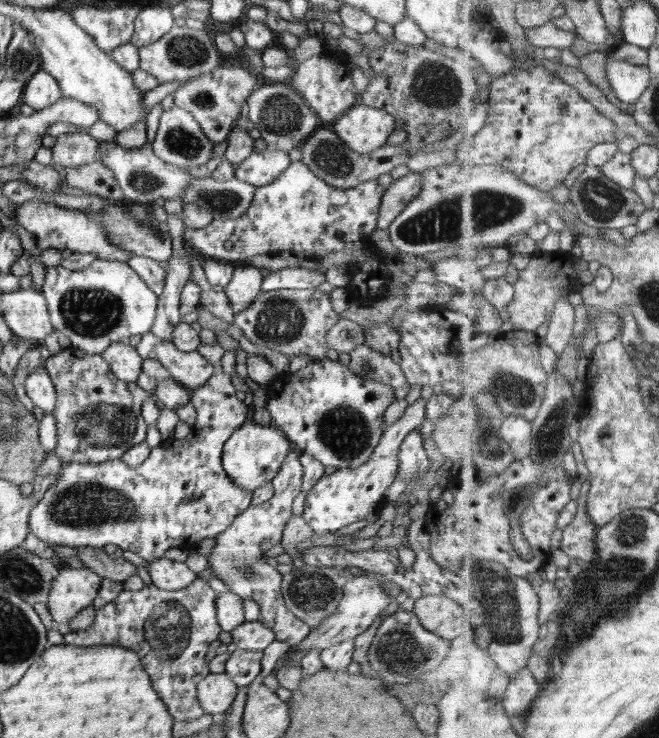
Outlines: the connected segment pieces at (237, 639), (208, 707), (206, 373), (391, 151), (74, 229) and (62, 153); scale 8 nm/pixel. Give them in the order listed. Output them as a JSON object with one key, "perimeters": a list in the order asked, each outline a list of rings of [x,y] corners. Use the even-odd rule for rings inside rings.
{"perimeters":[[[[245,621],[230,633],[232,634],[232,642],[237,645],[237,648],[245,651],[263,651],[276,640],[272,629],[260,621]]],[[[208,674],[197,685],[197,698],[204,712],[217,717],[232,706],[239,688],[228,674]]],[[[152,332],[142,335],[135,348],[142,360],[160,362],[169,376],[190,392],[208,381],[216,370],[198,351],[182,351],[173,341],[158,339]]],[[[325,127],[314,130],[312,136],[304,140],[300,150],[302,162],[318,178],[338,189],[352,189],[358,187],[362,182],[378,179],[379,176],[390,172],[396,166],[405,164],[411,157],[406,144],[400,144],[400,146],[384,144],[369,154],[358,154],[354,150],[350,150],[334,131]]],[[[24,202],[24,204],[17,206],[15,220],[24,230],[34,236],[36,245],[41,251],[58,249],[60,251],[72,251],[74,254],[88,253],[94,254],[96,259],[102,261],[115,261],[127,265],[134,256],[131,252],[113,246],[110,243],[109,233],[100,222],[91,220],[81,212],[65,209],[55,203]]],[[[88,130],[68,132],[56,137],[52,150],[52,160],[63,167],[79,167],[97,160],[100,141],[92,137]]]]}

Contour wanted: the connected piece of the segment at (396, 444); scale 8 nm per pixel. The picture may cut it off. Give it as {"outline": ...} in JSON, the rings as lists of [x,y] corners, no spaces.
{"outline":[[[416,401],[407,406],[401,418],[394,422],[394,424],[387,426],[382,432],[380,442],[378,442],[376,450],[372,452],[372,456],[368,458],[368,462],[364,462],[362,466],[356,468],[337,469],[335,473],[322,476],[322,478],[317,481],[317,484],[309,490],[302,516],[308,523],[308,526],[312,529],[313,534],[338,534],[342,531],[348,531],[355,528],[357,522],[365,520],[365,516],[368,513],[375,512],[380,514],[385,505],[384,492],[386,492],[386,489],[388,489],[397,478],[398,467],[400,464],[398,460],[398,452],[402,441],[405,436],[409,432],[414,431],[418,425],[426,424],[425,406],[424,412],[420,412],[420,410],[414,408],[414,404],[416,404]]]}

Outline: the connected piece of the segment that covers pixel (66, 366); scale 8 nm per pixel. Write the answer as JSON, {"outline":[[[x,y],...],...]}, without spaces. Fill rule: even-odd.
{"outline":[[[72,347],[64,348],[52,356],[45,356],[42,364],[55,386],[57,408],[52,412],[56,419],[56,448],[54,454],[62,463],[102,463],[120,459],[128,448],[144,442],[146,438],[146,423],[142,418],[142,404],[150,396],[137,382],[120,380],[109,368],[104,357],[88,355]]]}

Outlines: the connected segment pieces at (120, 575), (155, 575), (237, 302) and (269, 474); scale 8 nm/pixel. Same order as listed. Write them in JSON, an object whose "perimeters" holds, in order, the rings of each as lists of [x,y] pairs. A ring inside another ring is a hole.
{"perimeters":[[[[78,546],[78,558],[83,564],[92,569],[98,576],[110,578],[116,582],[124,583],[130,576],[137,574],[136,566],[124,559],[124,557],[113,557],[108,555],[102,548],[90,546]]],[[[166,557],[152,559],[148,572],[154,585],[168,591],[182,590],[198,578],[185,562],[172,561]]],[[[247,263],[235,268],[230,282],[223,287],[234,315],[246,310],[256,300],[256,296],[261,293],[265,272]]],[[[248,418],[224,443],[221,464],[226,475],[236,486],[252,493],[258,486],[271,483],[278,475],[284,458],[292,449],[293,445],[280,429],[273,425],[269,427],[260,425],[252,418]]]]}

